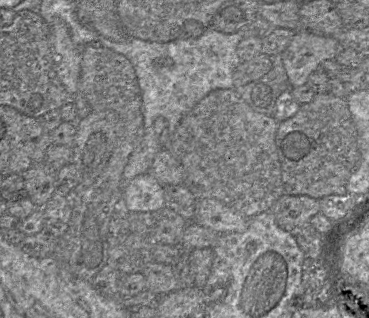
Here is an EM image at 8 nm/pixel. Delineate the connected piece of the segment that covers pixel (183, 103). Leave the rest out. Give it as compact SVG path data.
M206 27L205 31L197 38L187 38L187 39L178 38L170 42L150 42L150 41L144 41L144 40L138 39L138 38L125 38L120 42L115 42L105 37L99 37L97 44L107 47L125 56L130 61L130 63L132 64L135 70L138 83L141 89L142 113L143 113L143 123L144 123L145 130L152 129L153 123L157 117L163 117L168 122L168 133L169 133L169 139L170 139L170 137L175 132L177 126L179 125L180 121L193 109L193 107L196 104L198 104L210 92L217 89L233 89L234 71L237 65L241 62L237 55L237 45L242 39L243 37L240 35L240 33L236 32L231 34L225 34L217 30L214 30L213 28Z

